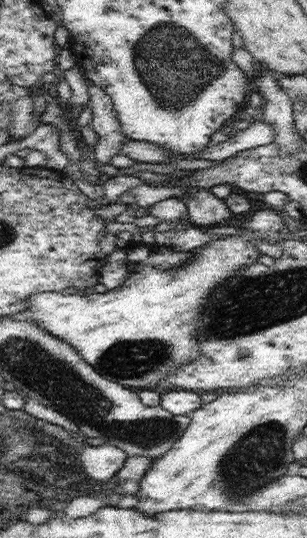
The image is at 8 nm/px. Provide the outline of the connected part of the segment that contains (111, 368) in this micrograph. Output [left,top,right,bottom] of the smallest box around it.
[28,208,283,389]

